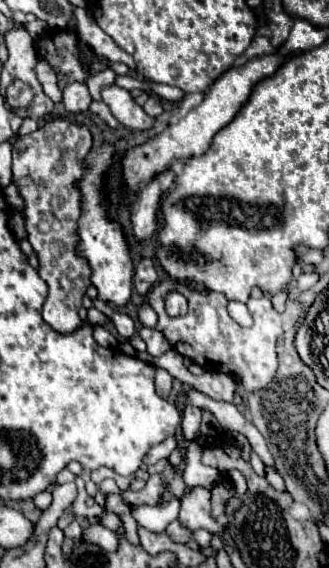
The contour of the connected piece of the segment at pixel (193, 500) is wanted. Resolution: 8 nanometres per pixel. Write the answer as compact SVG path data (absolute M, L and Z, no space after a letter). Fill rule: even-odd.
M194 487L190 491L186 491L184 499L182 499L182 507L180 507L180 523L190 529L190 531L198 531L198 529L206 529L212 535L220 535L224 533L224 527L218 525L218 521L212 517L210 513L210 491L206 487Z

